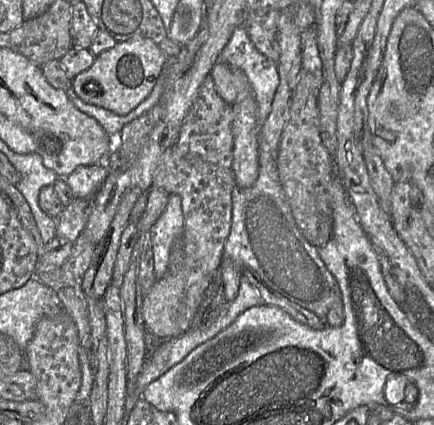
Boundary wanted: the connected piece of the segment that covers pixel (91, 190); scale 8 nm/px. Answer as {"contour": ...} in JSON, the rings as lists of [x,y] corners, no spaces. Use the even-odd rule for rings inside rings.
{"contour":[[[99,163],[78,167],[65,179],[75,199],[93,198],[102,187],[107,173],[108,168],[105,163]]]}

